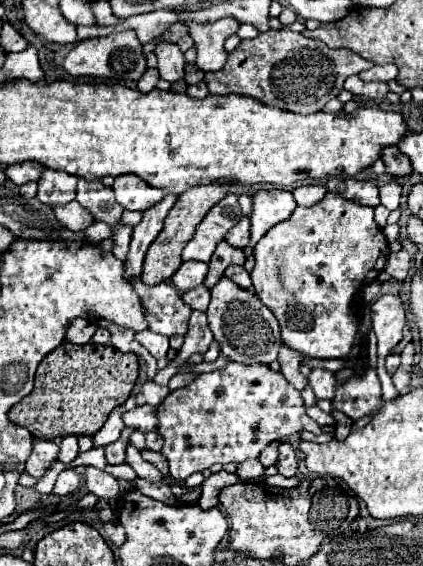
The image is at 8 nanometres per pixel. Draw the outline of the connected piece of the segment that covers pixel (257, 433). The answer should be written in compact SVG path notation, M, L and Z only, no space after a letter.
M227 364L215 372L199 374L187 388L173 390L159 406L159 428L163 436L161 454L169 462L171 478L183 482L193 472L211 468L213 464L259 458L263 448L285 436L303 430L321 434L315 420L305 414L301 392L289 384L281 372L273 372L263 364Z

